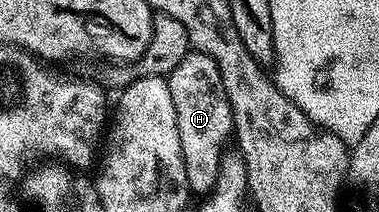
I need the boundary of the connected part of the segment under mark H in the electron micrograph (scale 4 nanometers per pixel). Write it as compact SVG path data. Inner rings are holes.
M192 51L185 55L185 59L181 59L181 63L177 63L177 67L173 67L173 71L165 78L165 80L169 87L169 96L173 99L173 111L177 115L177 139L181 139L181 155L185 159L185 179L187 180L187 185L191 189L192 194L205 195L209 193L212 186L215 185L216 175L219 174L219 160L223 157L225 152L225 146L223 146L223 143L226 139L228 141L229 136L233 131L231 123L231 104L225 95L225 83L221 83L221 71L217 71L217 63L213 63L213 59L209 59L209 55Z

